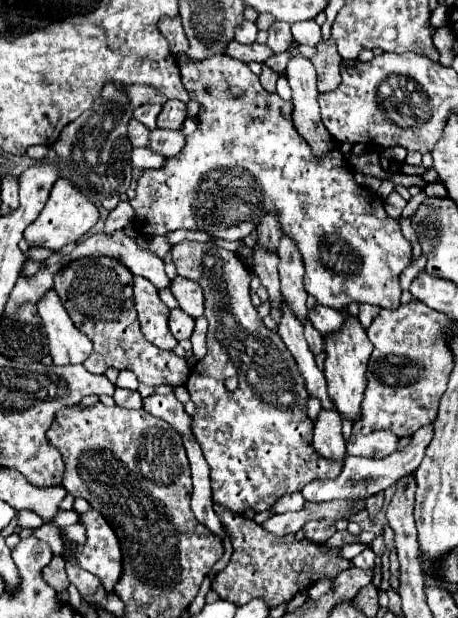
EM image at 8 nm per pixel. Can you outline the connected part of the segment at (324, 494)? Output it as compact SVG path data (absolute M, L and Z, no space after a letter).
M433 423L421 427L409 441L409 445L401 451L395 451L391 453L389 457L385 459L371 459L371 457L345 457L345 463L343 463L343 469L339 473L337 479L325 479L325 481L319 481L315 479L313 483L307 483L305 489L301 491L303 497L307 501L313 501L313 503L321 503L321 501L331 501L331 499L349 499L349 497L369 497L369 495L375 495L375 493L381 493L385 491L389 485L393 485L397 479L409 475L409 473L415 473L417 467L421 465L421 459L425 457L425 447L429 445L429 439L433 439Z

